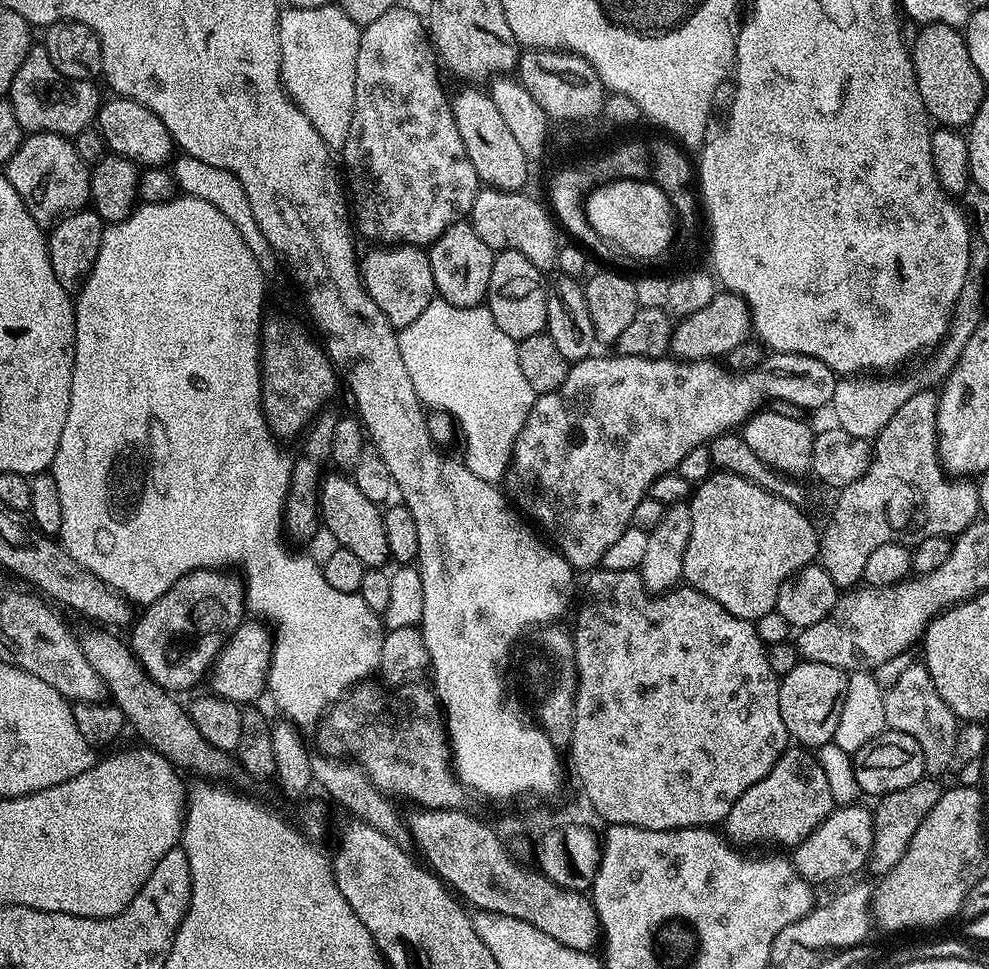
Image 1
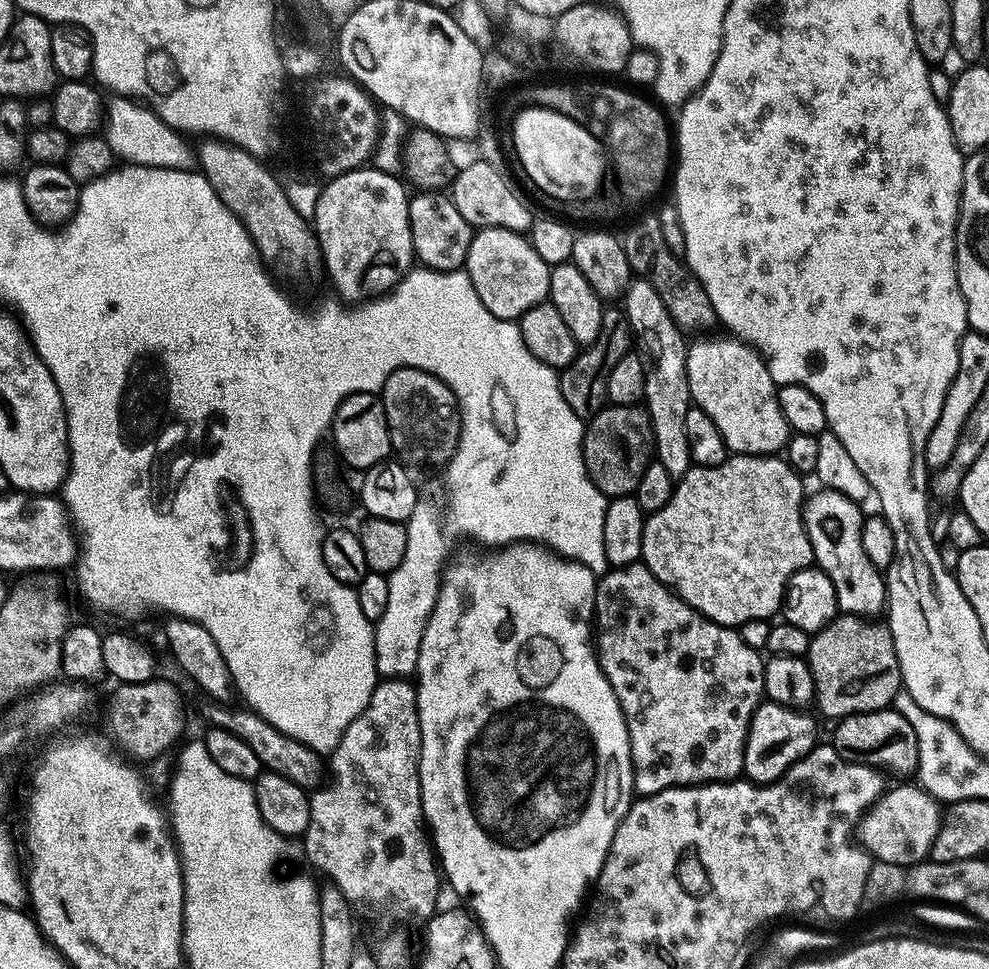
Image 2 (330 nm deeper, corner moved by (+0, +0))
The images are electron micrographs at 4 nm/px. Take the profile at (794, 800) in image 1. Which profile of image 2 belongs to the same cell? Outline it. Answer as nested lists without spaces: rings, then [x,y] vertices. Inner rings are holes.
[[[761,702],[754,710],[752,721],[748,727],[748,737],[744,743],[743,775],[754,784],[772,784],[803,758],[818,743],[816,724],[807,716],[807,711],[798,708],[788,708],[786,705],[773,702]]]

